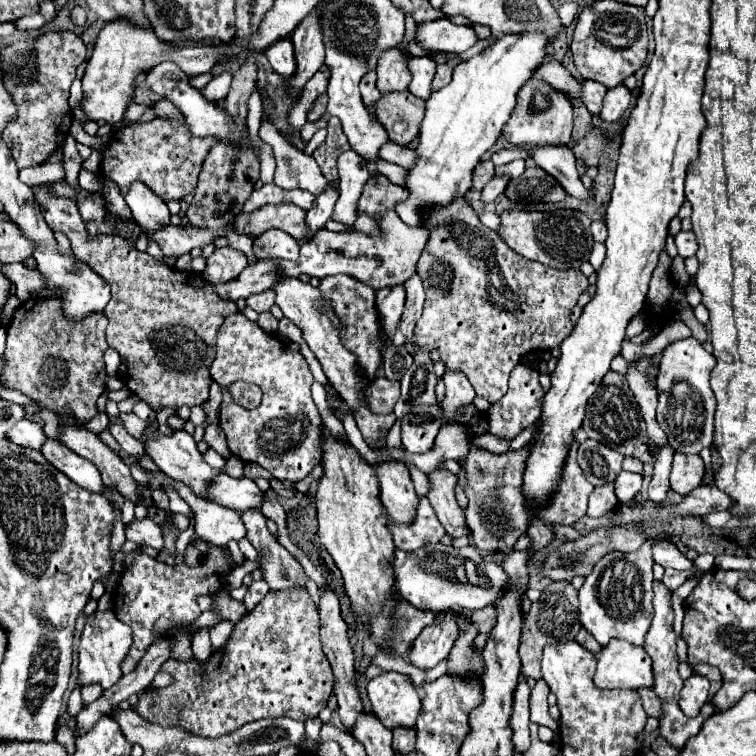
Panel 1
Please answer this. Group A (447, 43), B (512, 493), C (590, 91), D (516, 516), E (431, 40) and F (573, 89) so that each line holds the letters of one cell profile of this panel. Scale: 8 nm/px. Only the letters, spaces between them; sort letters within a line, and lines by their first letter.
A E
B D
C
F

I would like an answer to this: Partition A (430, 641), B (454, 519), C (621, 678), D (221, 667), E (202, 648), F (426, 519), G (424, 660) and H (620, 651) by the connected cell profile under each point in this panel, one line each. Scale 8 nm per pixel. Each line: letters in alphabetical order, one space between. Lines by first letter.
A G
B
C H
D
E
F

